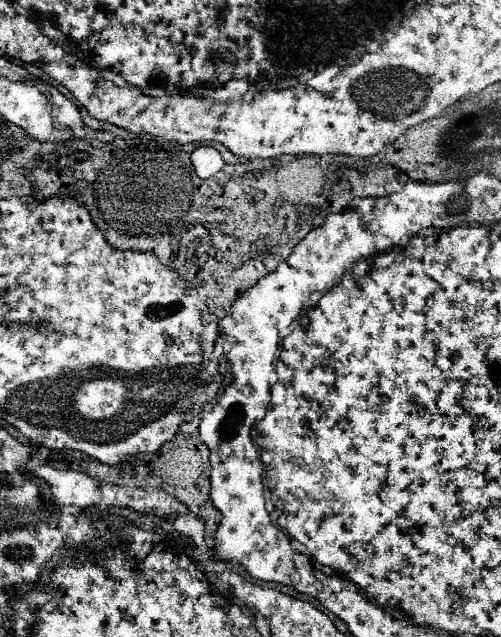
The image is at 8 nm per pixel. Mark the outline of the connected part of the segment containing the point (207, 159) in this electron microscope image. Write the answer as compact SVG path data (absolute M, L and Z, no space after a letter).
M212 146L196 148L190 154L190 158L192 158L192 166L194 166L194 170L200 178L212 178L224 166L224 160L220 158L220 152Z

